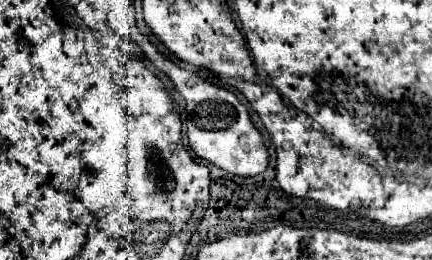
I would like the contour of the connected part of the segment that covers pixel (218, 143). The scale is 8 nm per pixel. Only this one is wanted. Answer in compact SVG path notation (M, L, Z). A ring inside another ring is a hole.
M141 40L139 44L145 52L145 58L155 68L159 68L161 72L165 72L169 76L169 80L175 84L177 92L187 102L187 118L189 118L187 136L189 136L191 150L205 162L215 164L237 176L257 176L257 174L265 172L267 160L269 160L267 148L265 148L257 128L251 124L247 108L237 100L237 96L233 92L227 92L225 88L219 88L215 84L201 80L193 72L179 68L171 60L163 58L149 42Z

